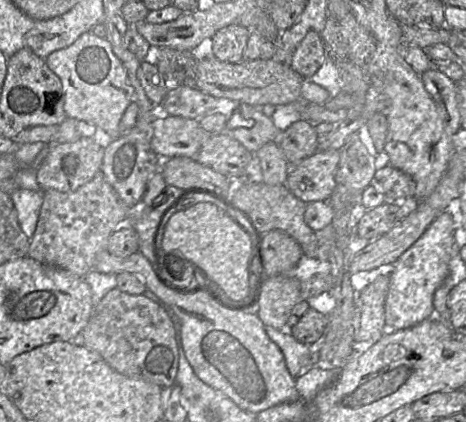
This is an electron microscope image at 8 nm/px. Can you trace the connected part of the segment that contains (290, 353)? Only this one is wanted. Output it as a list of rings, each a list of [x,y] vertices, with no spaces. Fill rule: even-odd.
[[[265,326],[265,331],[282,351],[287,369],[293,378],[297,378],[318,364],[316,362],[316,346],[299,342],[287,330]]]

